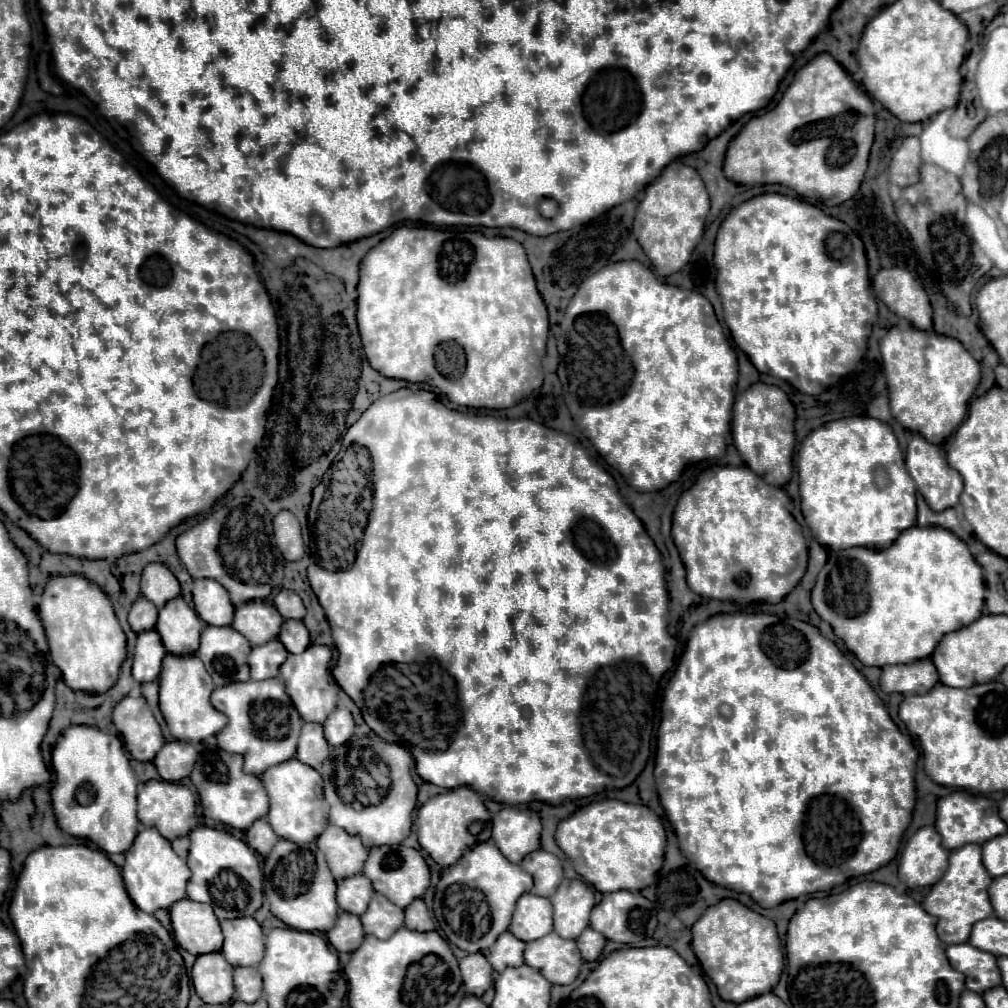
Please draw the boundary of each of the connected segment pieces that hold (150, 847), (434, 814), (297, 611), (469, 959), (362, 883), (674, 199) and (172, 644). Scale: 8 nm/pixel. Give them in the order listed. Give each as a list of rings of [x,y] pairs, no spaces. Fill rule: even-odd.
[[[151,827],[143,829],[135,837],[135,843],[125,853],[121,875],[133,903],[145,913],[155,913],[157,909],[169,909],[175,901],[181,901],[185,897],[185,885],[191,877],[191,871],[185,861],[171,849],[171,843],[163,839],[163,835],[155,831],[155,827]]]
[[[457,787],[443,795],[431,797],[427,803],[423,803],[417,809],[415,827],[417,827],[419,845],[441,867],[449,867],[451,863],[455,863],[455,859],[459,859],[463,851],[475,847],[475,843],[483,843],[491,839],[491,815],[483,805],[481,795],[475,793],[471,787]]]
[[[281,589],[273,597],[273,603],[275,603],[277,611],[283,615],[283,619],[303,619],[305,617],[305,607],[303,607],[299,595],[289,589]]]
[[[481,953],[463,957],[459,961],[459,969],[463,975],[465,989],[477,997],[481,997],[493,983],[493,969]]]
[[[363,873],[337,881],[337,903],[347,913],[363,915],[371,895],[373,895],[373,885]]]
[[[681,161],[669,163],[663,173],[645,189],[645,197],[635,215],[635,237],[645,255],[653,261],[657,275],[669,277],[685,267],[695,245],[703,237],[709,213],[709,195],[699,173]]]
[[[175,597],[159,611],[155,629],[159,631],[169,653],[193,655],[199,649],[203,621],[197,617],[195,609],[185,603],[183,597]]]

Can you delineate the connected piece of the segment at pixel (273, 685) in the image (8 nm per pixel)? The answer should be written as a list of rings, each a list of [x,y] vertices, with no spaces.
[[[249,679],[245,683],[229,683],[217,687],[211,693],[211,705],[229,719],[229,723],[215,735],[217,745],[223,747],[223,751],[243,755],[243,771],[251,775],[261,775],[267,767],[273,767],[295,757],[295,747],[301,729],[299,713],[287,697],[281,679]]]

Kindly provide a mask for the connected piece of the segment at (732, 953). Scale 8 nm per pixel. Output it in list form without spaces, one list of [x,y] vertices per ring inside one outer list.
[[[721,899],[717,905],[707,907],[691,927],[691,933],[691,949],[701,961],[705,973],[713,977],[721,999],[743,1003],[755,995],[769,993],[777,985],[785,957],[771,919],[751,911],[737,899]]]

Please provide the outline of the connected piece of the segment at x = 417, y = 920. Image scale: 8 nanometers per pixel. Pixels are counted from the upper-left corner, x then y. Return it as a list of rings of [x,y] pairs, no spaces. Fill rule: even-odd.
[[[415,899],[409,907],[405,907],[405,927],[411,931],[431,931],[433,921],[427,913],[423,899]]]

